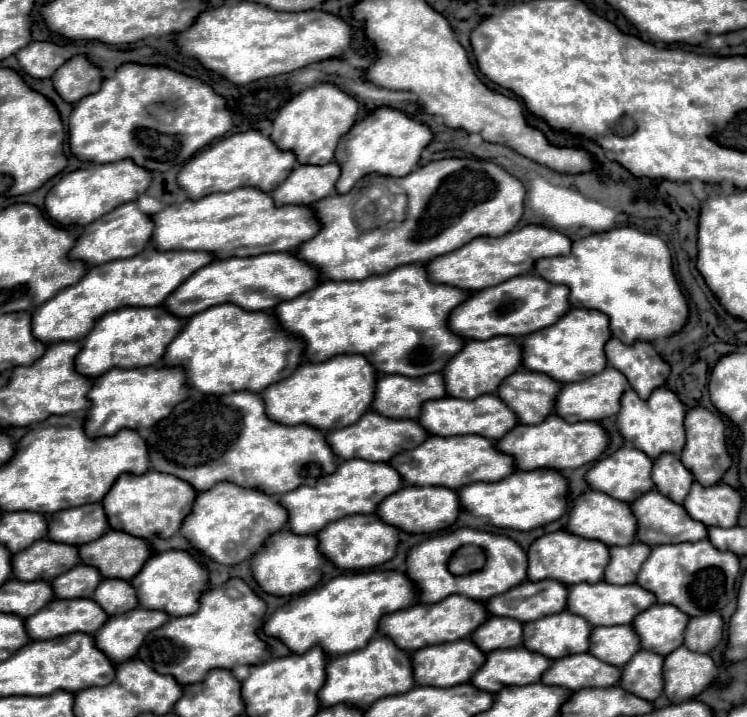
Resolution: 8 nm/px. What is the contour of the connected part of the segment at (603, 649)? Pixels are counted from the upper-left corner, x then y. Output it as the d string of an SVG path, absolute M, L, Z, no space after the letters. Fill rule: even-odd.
M631 625L593 627L591 631L589 653L615 667L627 665L631 661L631 655L635 655L635 651L639 649L639 635Z

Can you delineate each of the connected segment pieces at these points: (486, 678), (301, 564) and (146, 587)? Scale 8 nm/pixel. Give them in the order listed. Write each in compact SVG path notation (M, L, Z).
M525 647L491 651L491 653L487 653L485 665L473 675L471 683L483 691L489 691L489 693L501 691L503 687L509 687L509 685L537 683L539 675L543 675L543 671L547 671L547 663L551 663L551 659L547 659L545 655L535 655L535 651L527 651Z
M281 529L267 539L265 549L255 553L251 563L253 563L253 577L259 583L259 587L265 593L285 597L315 587L321 581L321 567L325 561L327 559L319 555L319 539L315 539L315 535L297 535L289 529Z
M165 551L153 555L131 583L137 589L141 607L165 611L171 617L193 615L195 607L199 607L199 595L209 589L209 571L187 551Z

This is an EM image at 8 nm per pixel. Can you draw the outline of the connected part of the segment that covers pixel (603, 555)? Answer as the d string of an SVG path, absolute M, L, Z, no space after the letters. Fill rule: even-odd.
M555 531L539 537L529 547L527 555L529 555L529 569L527 569L529 581L557 579L565 585L603 581L603 567L607 567L607 559L611 557L609 547L605 543L583 539L579 535L571 535L569 531Z

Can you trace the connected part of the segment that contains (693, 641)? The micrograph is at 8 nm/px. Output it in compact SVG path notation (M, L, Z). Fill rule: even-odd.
M706 611L699 619L691 619L685 631L685 647L697 653L711 653L723 641L723 617L717 611Z

